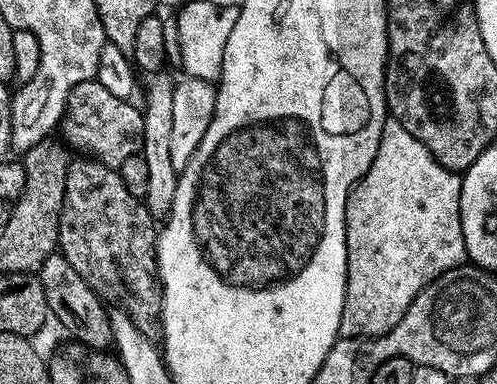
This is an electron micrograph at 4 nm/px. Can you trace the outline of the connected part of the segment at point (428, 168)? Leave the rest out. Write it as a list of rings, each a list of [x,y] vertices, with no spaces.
[[[393,119],[383,121],[381,142],[377,154],[365,175],[355,183],[347,198],[347,293],[341,314],[340,337],[370,338],[382,336],[397,322],[401,322],[409,306],[426,284],[432,284],[441,274],[458,268],[467,260],[465,240],[461,234],[460,173],[450,172],[441,166]]]

